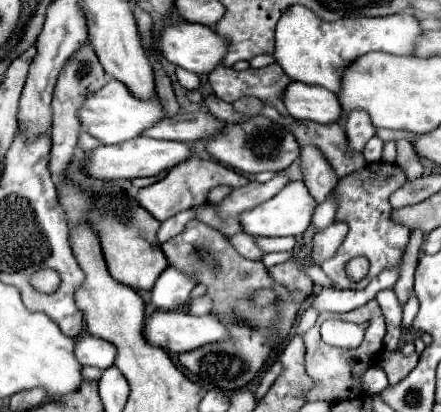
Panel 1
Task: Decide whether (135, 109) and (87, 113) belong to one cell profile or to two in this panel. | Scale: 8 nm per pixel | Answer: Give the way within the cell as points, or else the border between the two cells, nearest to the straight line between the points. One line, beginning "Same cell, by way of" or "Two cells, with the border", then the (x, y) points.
Same cell, by way of (111, 116)

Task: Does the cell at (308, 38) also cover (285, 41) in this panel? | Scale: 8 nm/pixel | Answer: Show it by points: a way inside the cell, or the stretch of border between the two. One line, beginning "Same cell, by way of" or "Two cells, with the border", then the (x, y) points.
Same cell, by way of (296, 38)

